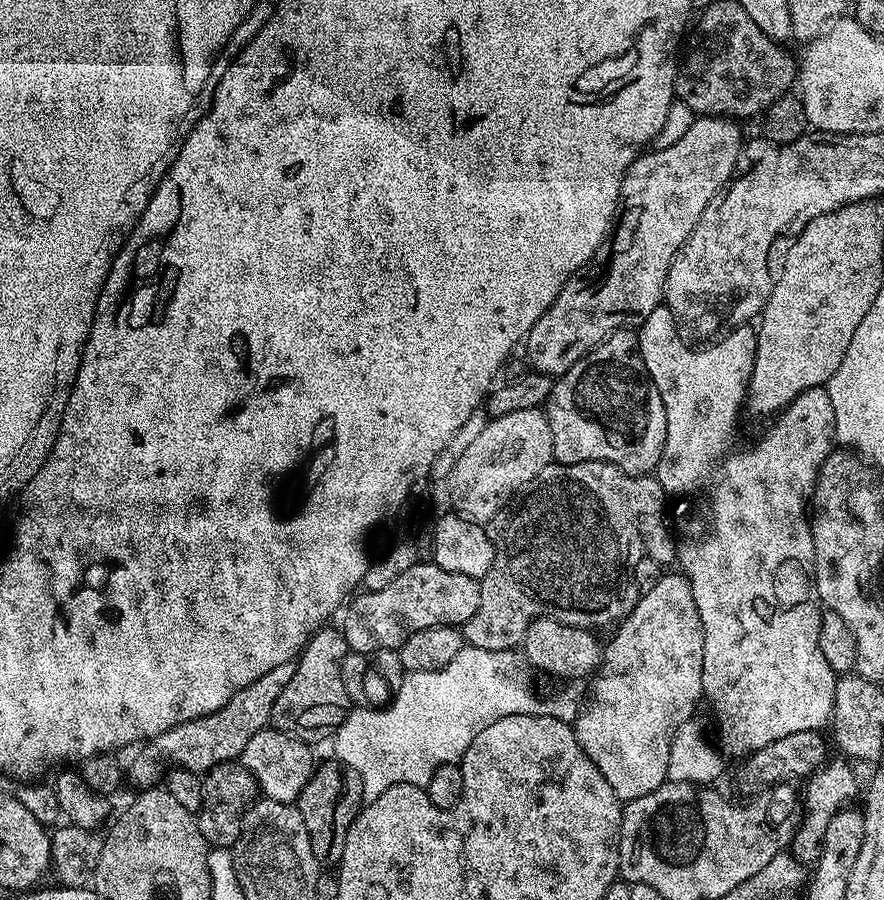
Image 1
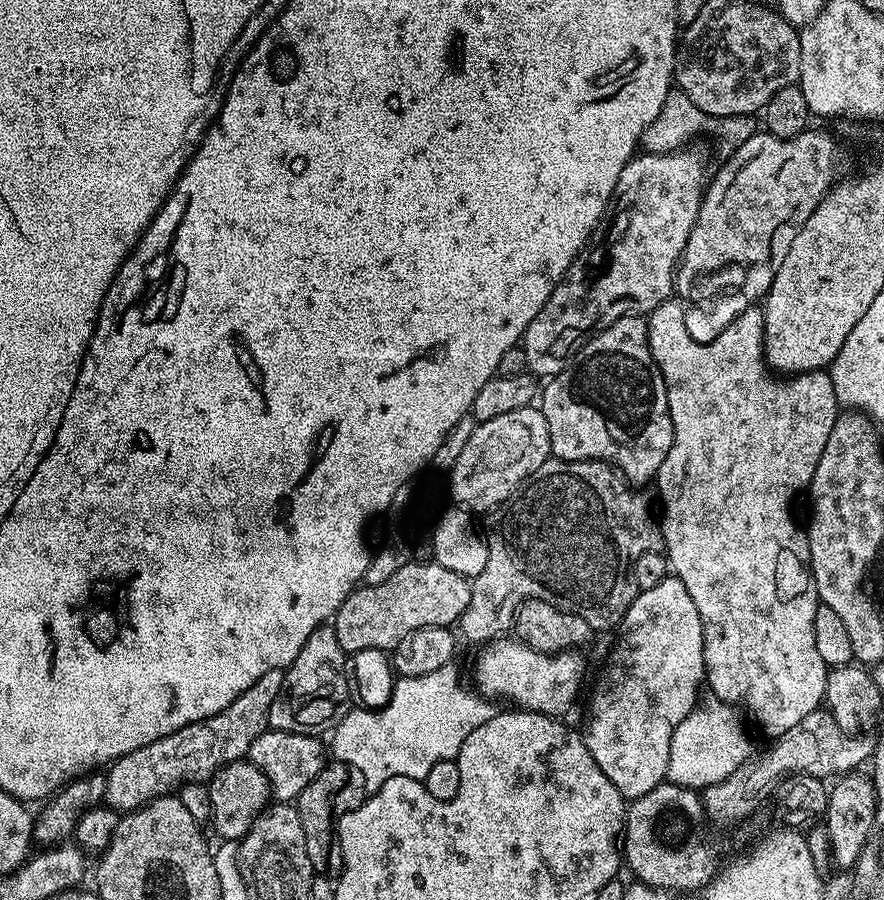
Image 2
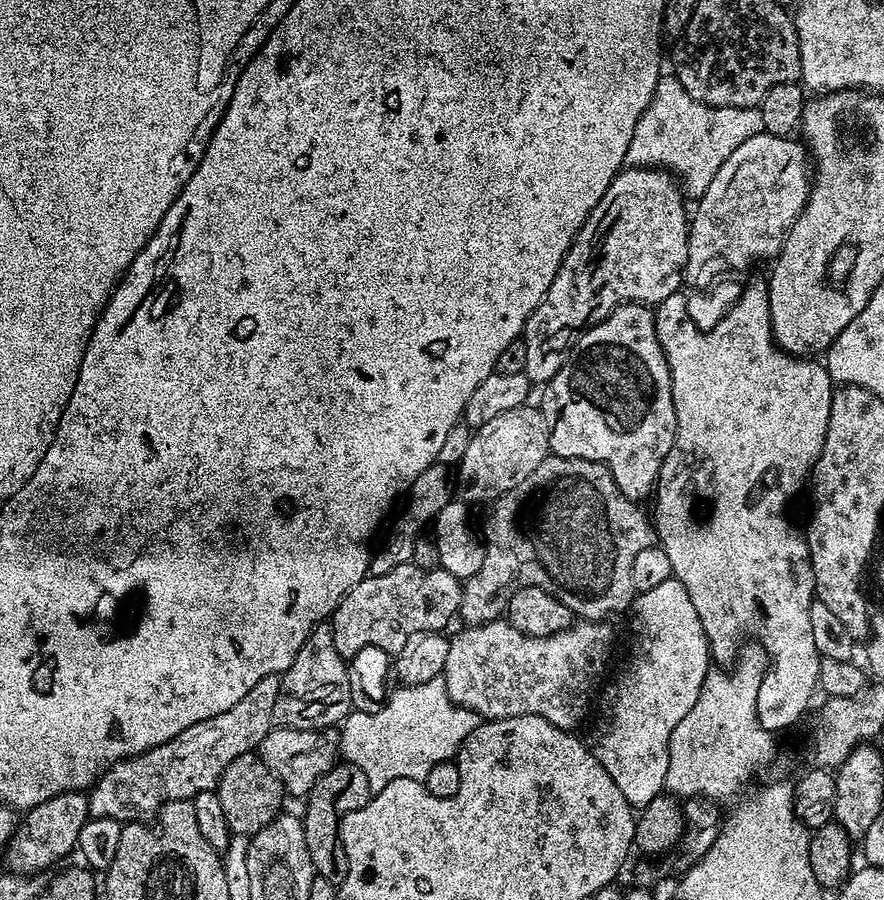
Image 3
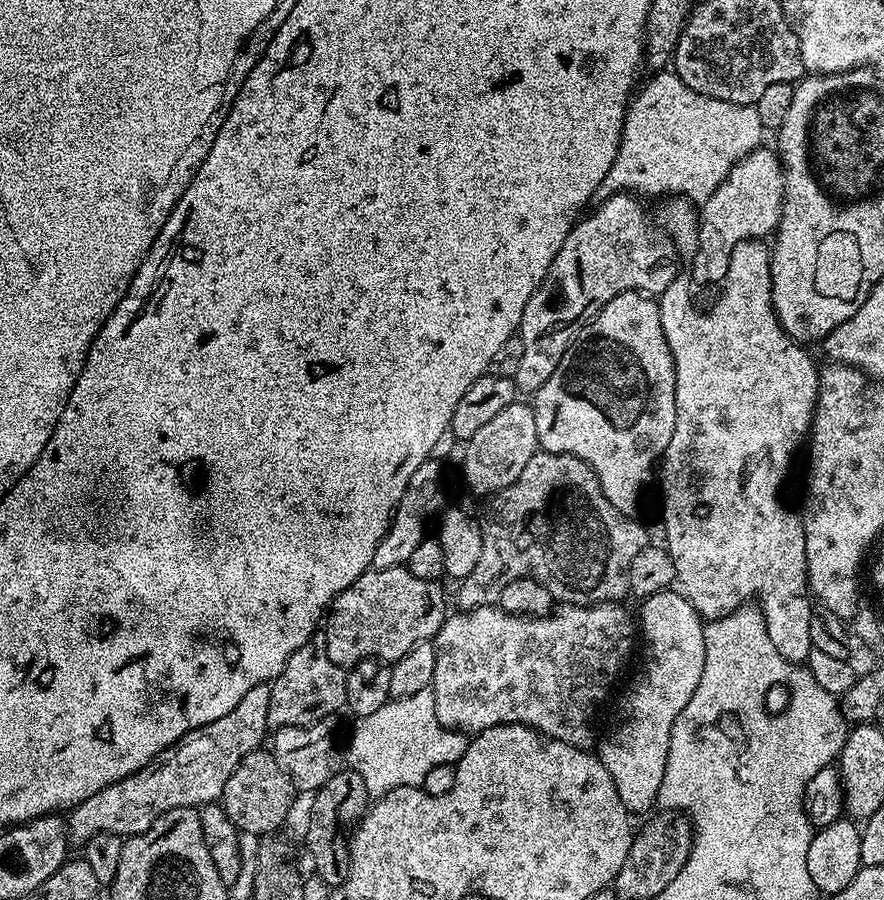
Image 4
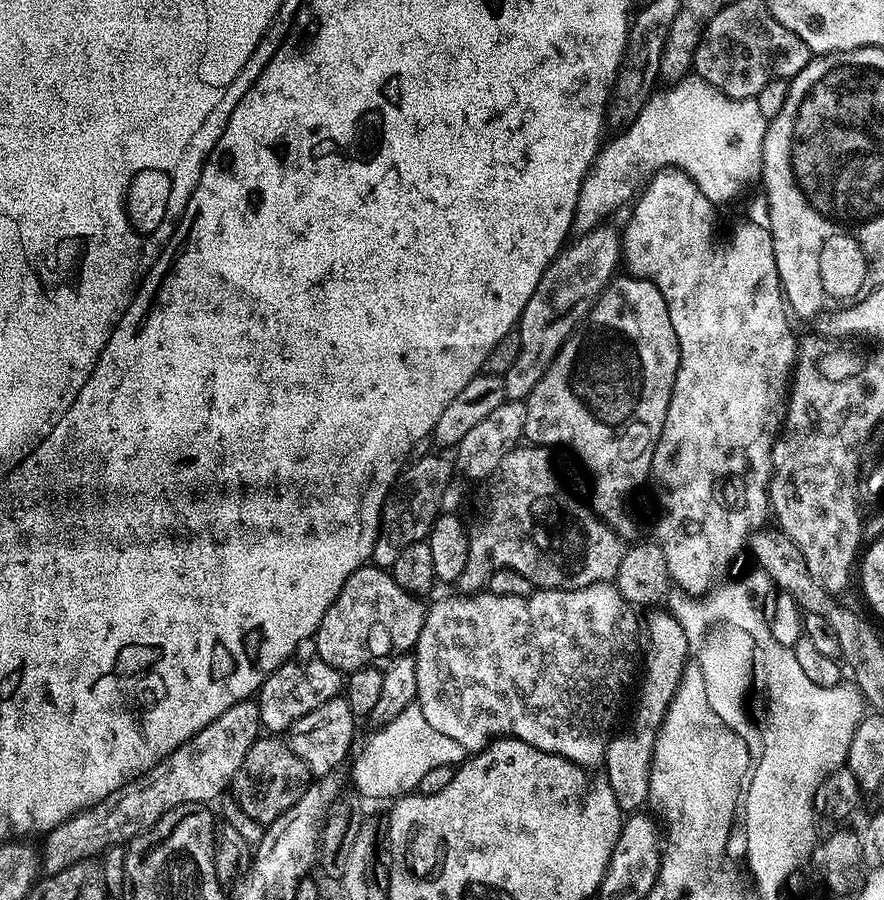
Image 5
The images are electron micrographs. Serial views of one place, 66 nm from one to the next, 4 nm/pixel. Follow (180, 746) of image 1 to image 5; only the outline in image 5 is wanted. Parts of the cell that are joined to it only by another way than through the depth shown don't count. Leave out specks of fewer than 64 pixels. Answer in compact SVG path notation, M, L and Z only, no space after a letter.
M249 698L230 706L226 714L222 714L210 726L206 726L201 732L197 732L194 738L190 738L178 750L174 750L162 762L158 762L146 774L131 780L126 786L122 786L114 794L110 794L102 802L98 802L92 808L79 812L66 822L58 825L54 831L47 833L42 844L42 864L47 873L61 872L66 866L74 866L83 860L91 860L99 857L104 849L112 844L124 844L133 840L135 836L141 836L146 830L150 830L170 810L174 810L183 804L203 805L204 800L212 800L220 796L235 781L238 770L246 758L246 750L254 746L254 742L261 735L260 706L255 699Z

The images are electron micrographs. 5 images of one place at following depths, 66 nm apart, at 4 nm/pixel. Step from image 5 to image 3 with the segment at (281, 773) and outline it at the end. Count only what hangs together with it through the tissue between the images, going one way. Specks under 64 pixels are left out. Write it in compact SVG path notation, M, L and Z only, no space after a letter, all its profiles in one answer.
M259 754L234 758L234 762L226 766L214 791L222 804L225 820L233 837L250 838L258 830L262 830L262 826L270 823L275 816L281 815L283 808L280 807L286 801L284 783L274 770L270 770L270 766L266 766Z

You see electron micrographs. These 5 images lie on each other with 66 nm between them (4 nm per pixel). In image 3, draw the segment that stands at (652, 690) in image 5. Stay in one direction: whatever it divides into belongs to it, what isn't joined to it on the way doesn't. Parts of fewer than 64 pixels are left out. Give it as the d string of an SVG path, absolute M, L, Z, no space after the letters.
M671 578L639 593L632 601L631 616L632 653L628 656L628 665L616 680L616 693L612 696L608 717L601 722L596 744L593 743L591 749L598 762L602 762L602 770L606 770L606 774L614 778L618 790L622 790L622 798L633 806L643 806L665 791L672 731L686 714L690 714L694 702L698 702L698 694L710 671L710 653L708 636L702 630L698 610L694 610L694 602L690 602L690 594L686 594L686 586L682 586L680 580Z

